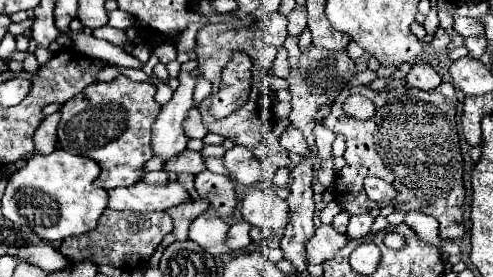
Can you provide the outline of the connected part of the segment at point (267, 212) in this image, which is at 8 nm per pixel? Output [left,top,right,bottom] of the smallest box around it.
[240,186,290,232]

